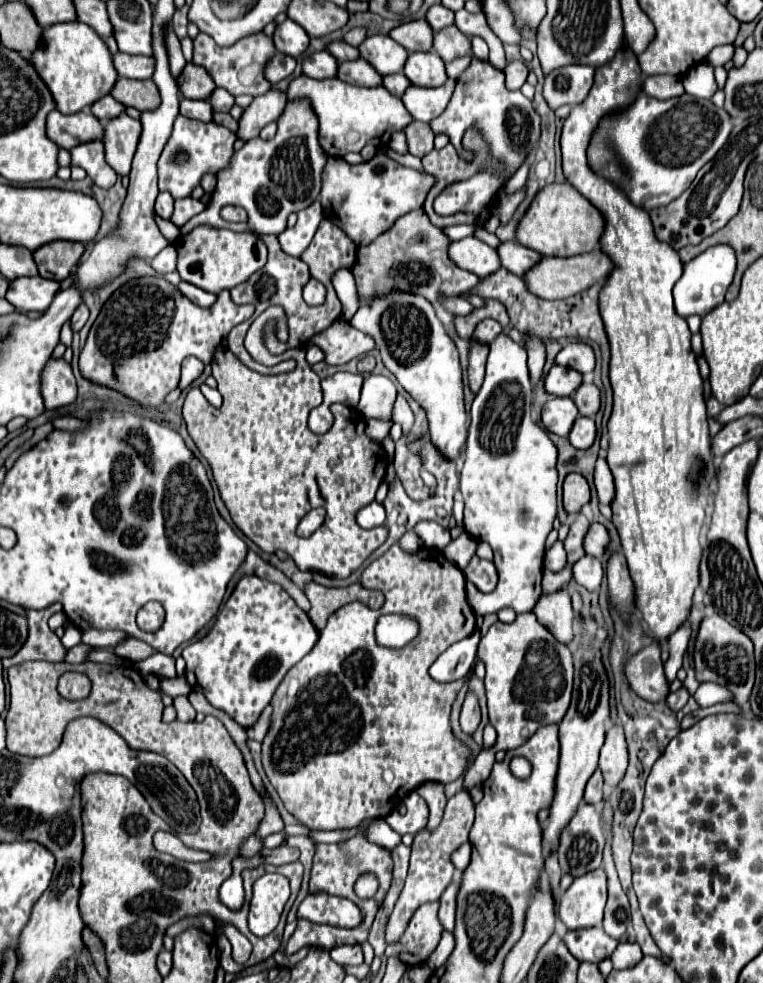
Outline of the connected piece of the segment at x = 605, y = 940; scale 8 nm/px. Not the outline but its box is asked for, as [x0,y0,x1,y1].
[563,928,619,964]

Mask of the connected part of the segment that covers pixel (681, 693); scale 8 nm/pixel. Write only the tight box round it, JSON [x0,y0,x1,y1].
[667,686,689,712]

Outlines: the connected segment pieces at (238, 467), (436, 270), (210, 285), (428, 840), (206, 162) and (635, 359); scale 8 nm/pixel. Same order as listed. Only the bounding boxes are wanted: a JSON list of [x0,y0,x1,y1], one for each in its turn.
[[183,306,389,578],[353,208,481,304],[177,226,267,294],[387,790,473,942],[157,114,237,198],[561,50,717,642]]

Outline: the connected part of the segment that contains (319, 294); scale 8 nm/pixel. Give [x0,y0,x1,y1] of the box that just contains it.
[303,278,325,306]

